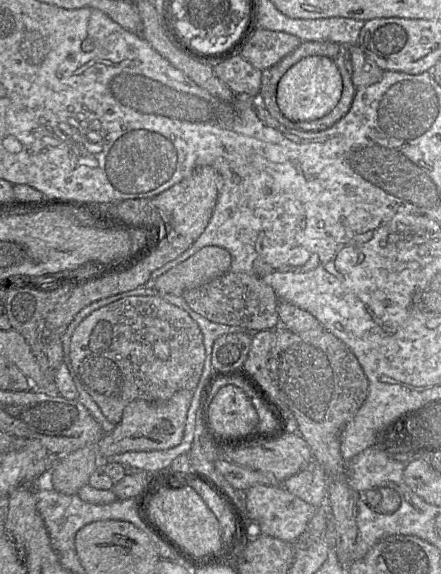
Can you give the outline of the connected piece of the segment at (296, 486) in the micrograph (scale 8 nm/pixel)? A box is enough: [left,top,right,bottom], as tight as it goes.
[282,458,327,508]

